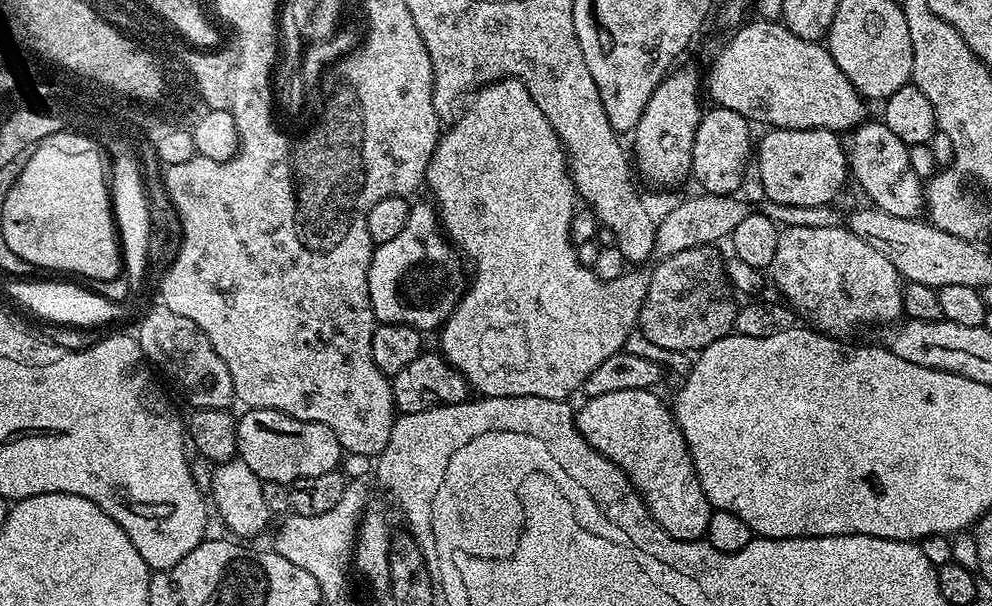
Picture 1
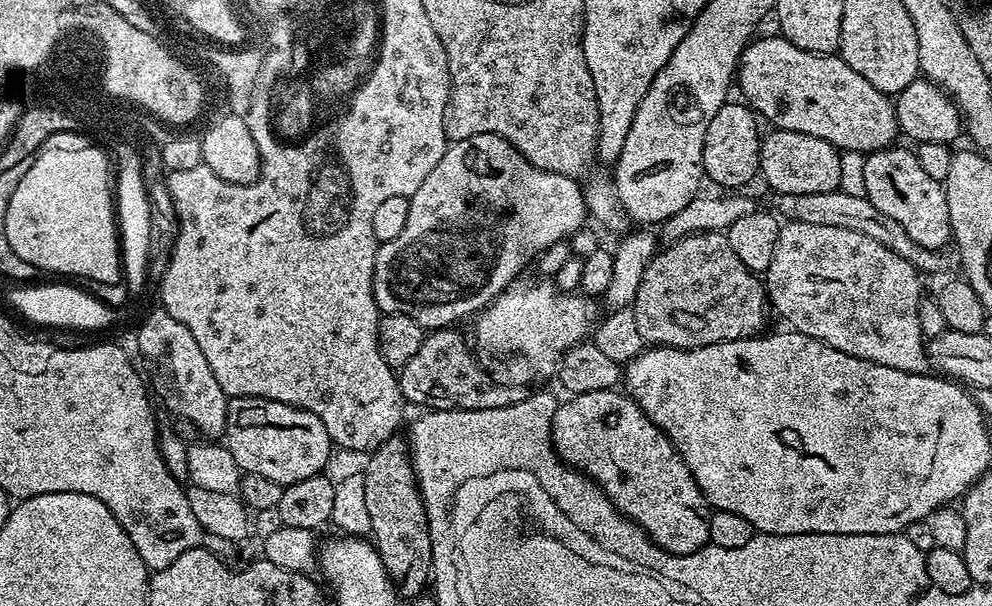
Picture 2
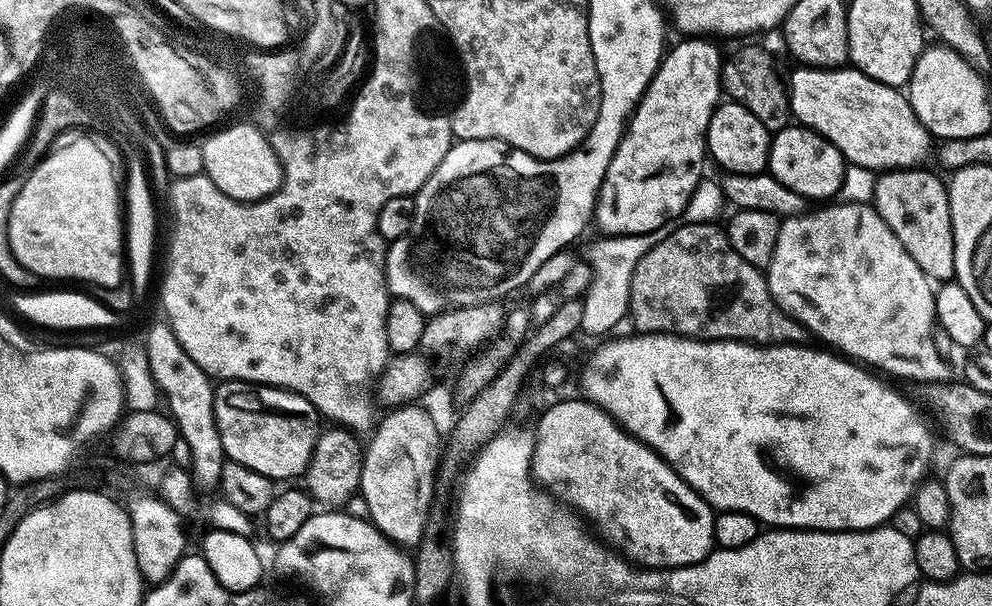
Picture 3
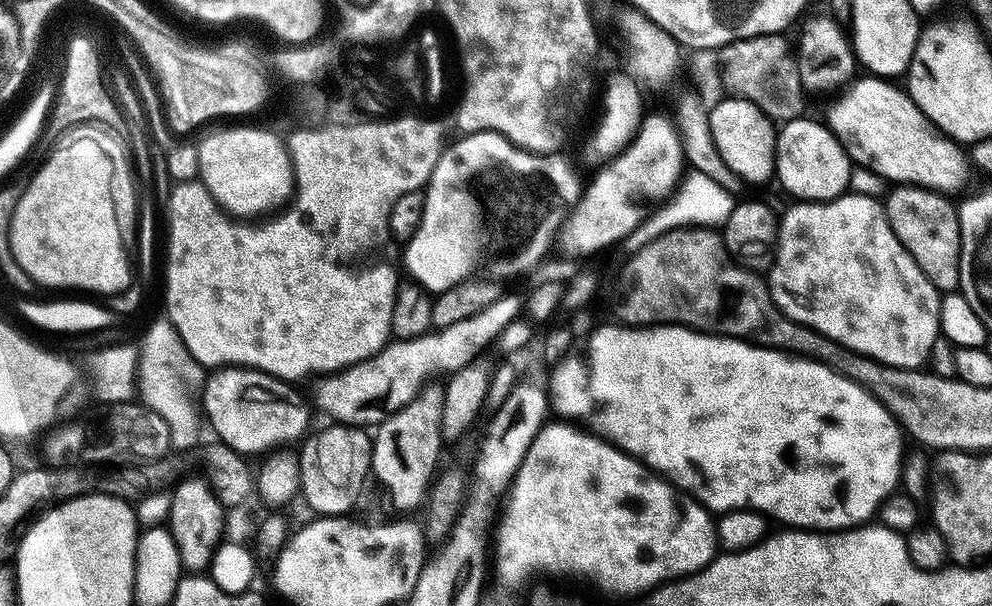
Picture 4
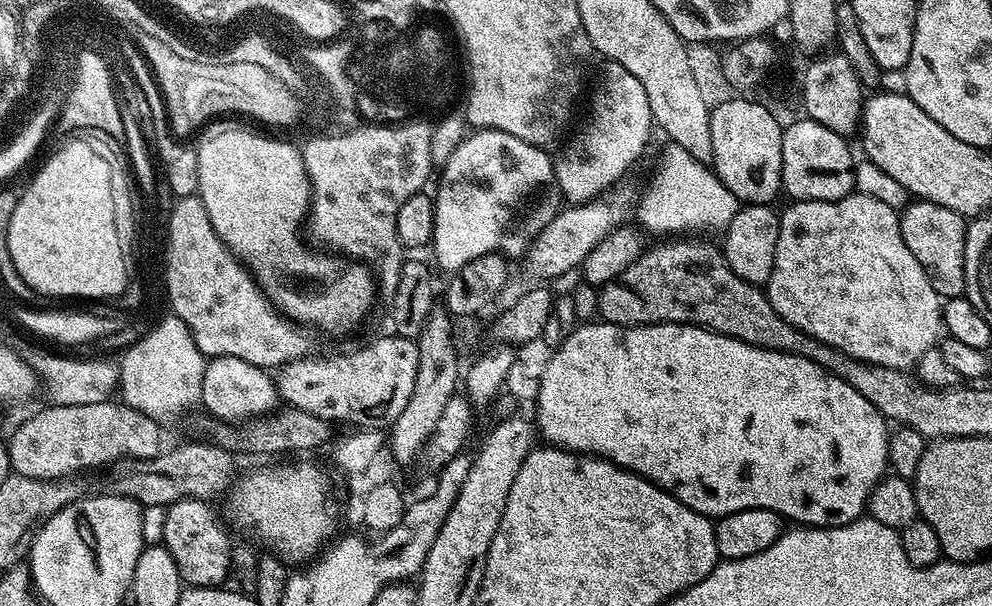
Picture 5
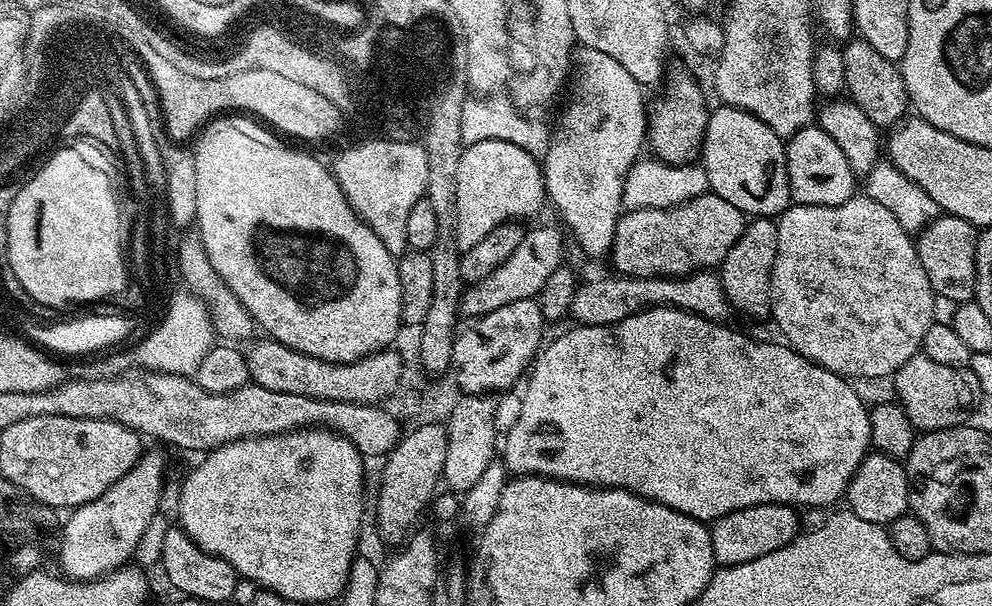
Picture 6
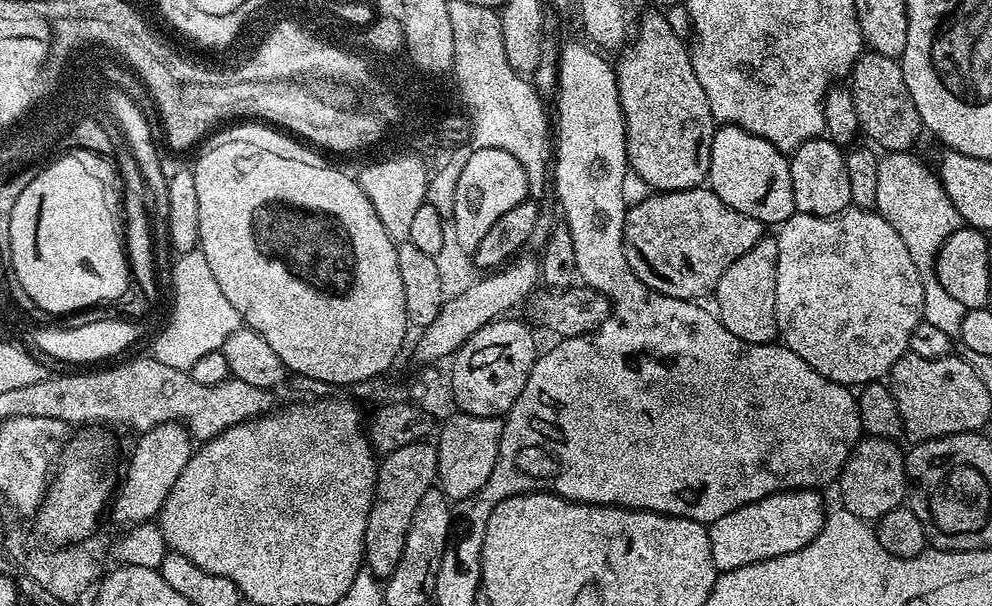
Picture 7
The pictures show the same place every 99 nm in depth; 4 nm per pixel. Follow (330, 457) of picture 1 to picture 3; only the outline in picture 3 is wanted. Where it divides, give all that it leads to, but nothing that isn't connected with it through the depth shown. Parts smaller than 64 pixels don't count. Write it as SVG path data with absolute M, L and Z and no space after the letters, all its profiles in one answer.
M241 380L217 383L214 391L214 414L218 422L218 434L222 438L224 455L228 460L238 462L250 470L258 470L258 474L266 474L266 478L273 482L292 482L295 481L292 480L295 476L300 478L305 475L314 454L316 440L322 433L322 417L313 404L284 388L247 384Z

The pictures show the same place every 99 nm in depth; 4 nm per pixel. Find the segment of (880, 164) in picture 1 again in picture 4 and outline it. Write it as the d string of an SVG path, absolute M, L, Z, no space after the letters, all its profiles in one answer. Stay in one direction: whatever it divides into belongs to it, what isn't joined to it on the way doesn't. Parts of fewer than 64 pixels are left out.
M921 186L893 187L882 200L898 242L906 246L910 258L918 262L922 274L941 294L955 292L960 286L960 213L948 200L947 195Z

